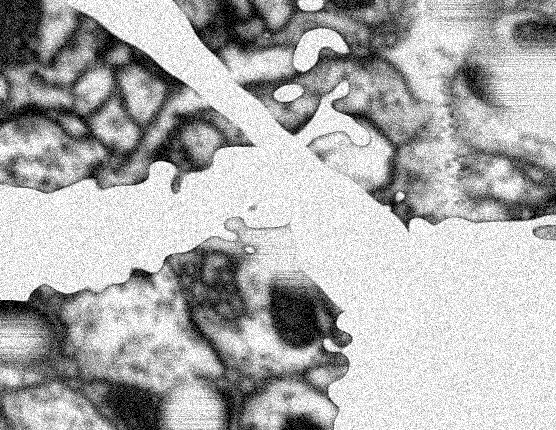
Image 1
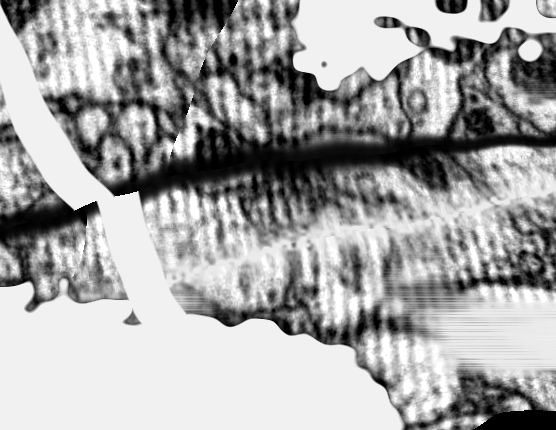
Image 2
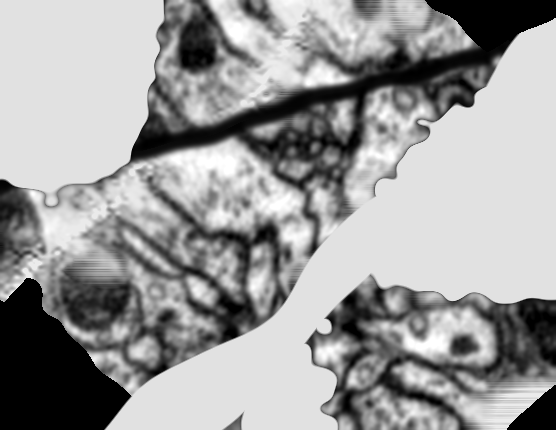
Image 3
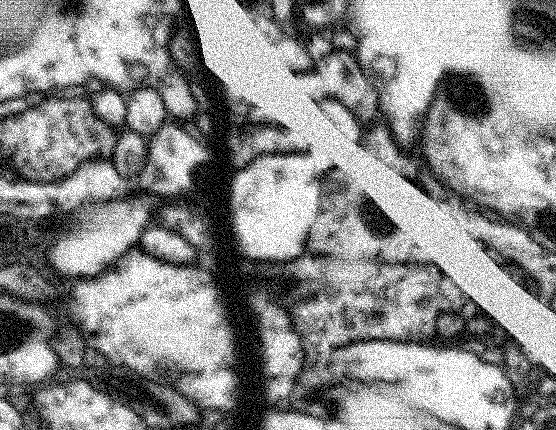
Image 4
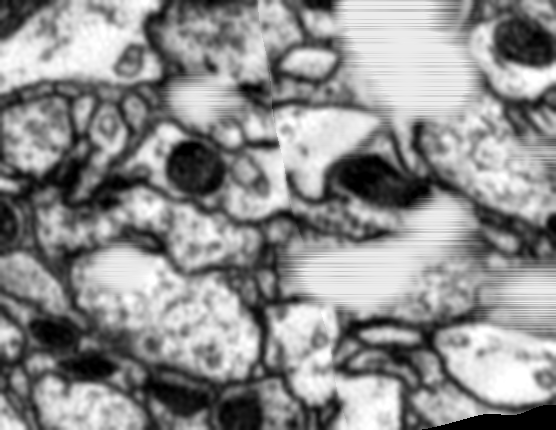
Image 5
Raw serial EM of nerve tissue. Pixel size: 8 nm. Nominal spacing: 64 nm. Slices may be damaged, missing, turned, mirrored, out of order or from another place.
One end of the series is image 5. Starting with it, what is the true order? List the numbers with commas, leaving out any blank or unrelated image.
5, 2, 4, 3, 1

